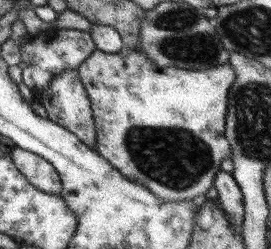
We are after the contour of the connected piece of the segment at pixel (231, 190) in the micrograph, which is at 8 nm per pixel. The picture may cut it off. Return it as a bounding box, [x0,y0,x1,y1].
[213,170,244,233]

